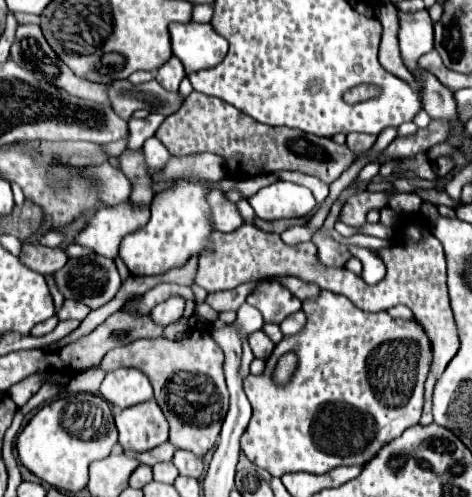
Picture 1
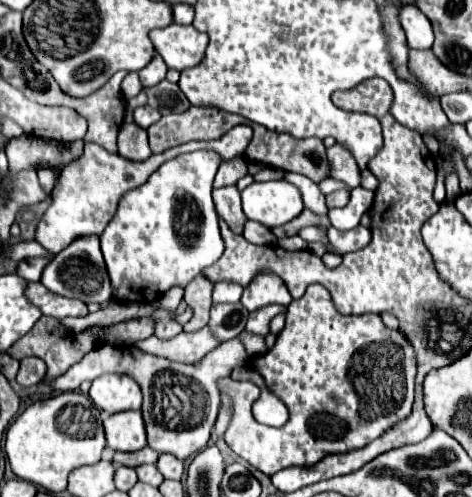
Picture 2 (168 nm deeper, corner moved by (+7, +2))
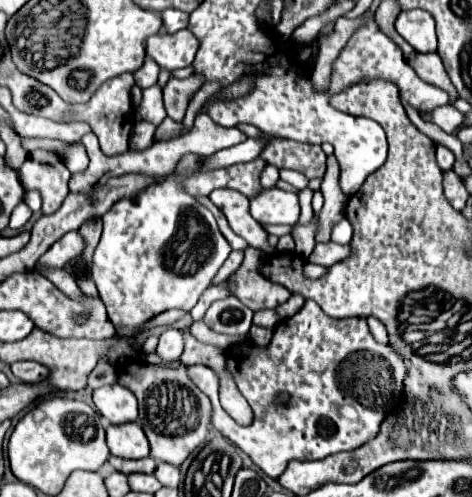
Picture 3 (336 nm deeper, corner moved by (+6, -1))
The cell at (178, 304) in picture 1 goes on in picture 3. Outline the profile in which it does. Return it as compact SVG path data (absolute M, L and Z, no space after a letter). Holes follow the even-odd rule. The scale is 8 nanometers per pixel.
M166 328L160 336L160 342L158 342L158 348L156 348L156 354L162 358L162 360L180 360L184 352L184 336L180 330L176 328Z

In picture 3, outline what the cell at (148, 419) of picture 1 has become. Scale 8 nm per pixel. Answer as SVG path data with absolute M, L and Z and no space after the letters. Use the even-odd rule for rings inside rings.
M138 422L108 426L106 440L108 440L108 448L110 448L112 456L118 456L118 458L138 460L138 458L146 458L150 454L148 440Z

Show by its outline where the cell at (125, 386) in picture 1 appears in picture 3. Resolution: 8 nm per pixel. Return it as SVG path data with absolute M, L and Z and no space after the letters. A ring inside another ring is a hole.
M102 386L94 390L94 404L98 412L110 422L110 424L126 424L136 422L138 418L138 402L136 396L120 386Z

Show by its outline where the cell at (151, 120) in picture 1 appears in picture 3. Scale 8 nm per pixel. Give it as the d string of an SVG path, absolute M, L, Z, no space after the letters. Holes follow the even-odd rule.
M158 84L144 90L144 98L142 104L138 106L138 114L156 126L166 118L166 110L162 104L162 88Z

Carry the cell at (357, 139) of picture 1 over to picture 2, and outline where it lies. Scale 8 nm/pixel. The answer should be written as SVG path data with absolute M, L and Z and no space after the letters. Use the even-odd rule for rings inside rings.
M335 143L333 147L327 149L327 157L331 165L331 177L345 181L351 189L361 185L361 171L349 149Z

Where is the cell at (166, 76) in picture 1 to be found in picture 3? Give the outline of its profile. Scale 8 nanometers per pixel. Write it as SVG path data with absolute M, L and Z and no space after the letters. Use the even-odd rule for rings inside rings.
M146 58L146 60L144 60L144 66L134 72L136 86L140 86L140 88L150 88L150 86L154 86L154 84L158 82L158 74L160 74L158 64L154 64L150 58Z

